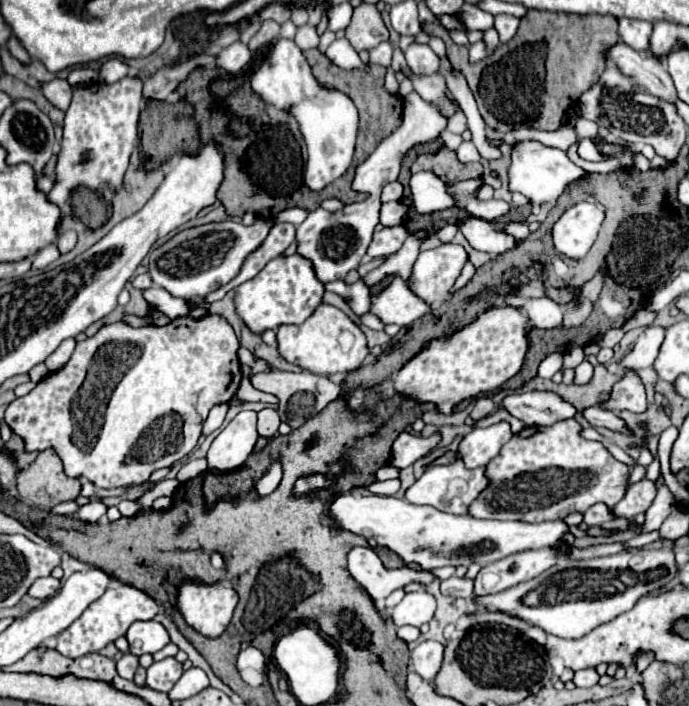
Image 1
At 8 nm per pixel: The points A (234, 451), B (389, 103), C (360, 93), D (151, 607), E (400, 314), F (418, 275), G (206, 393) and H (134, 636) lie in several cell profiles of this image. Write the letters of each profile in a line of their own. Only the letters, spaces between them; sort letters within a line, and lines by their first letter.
A
B C
D
E
F
G
H

